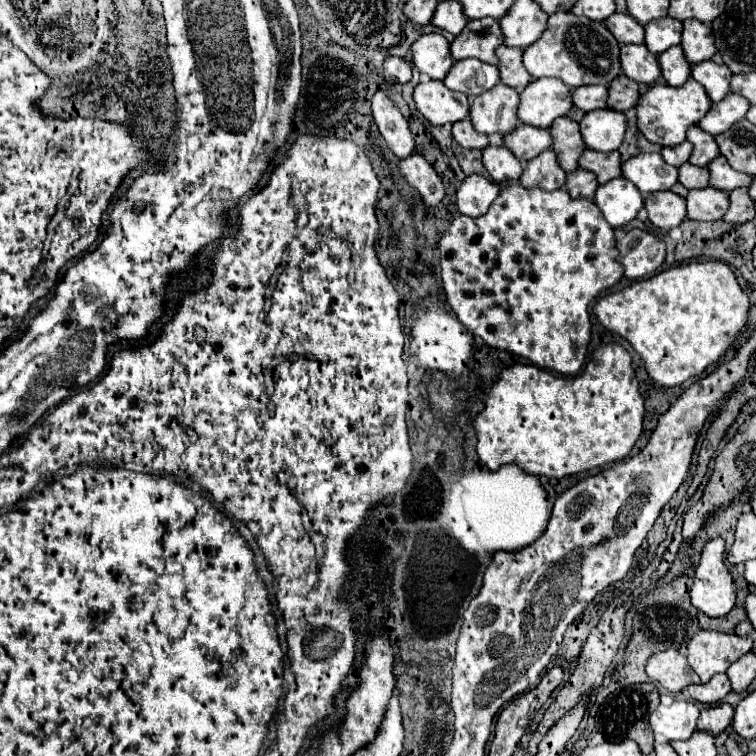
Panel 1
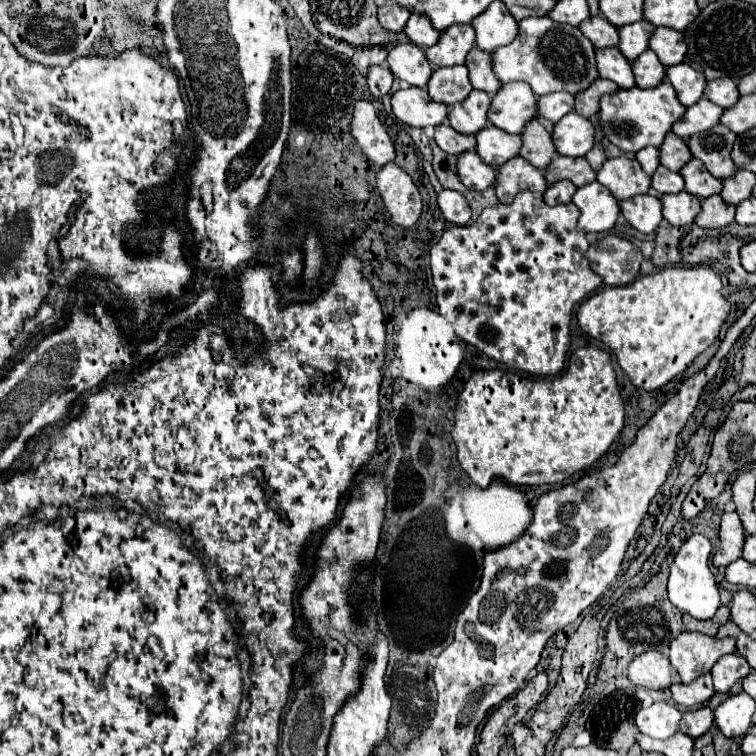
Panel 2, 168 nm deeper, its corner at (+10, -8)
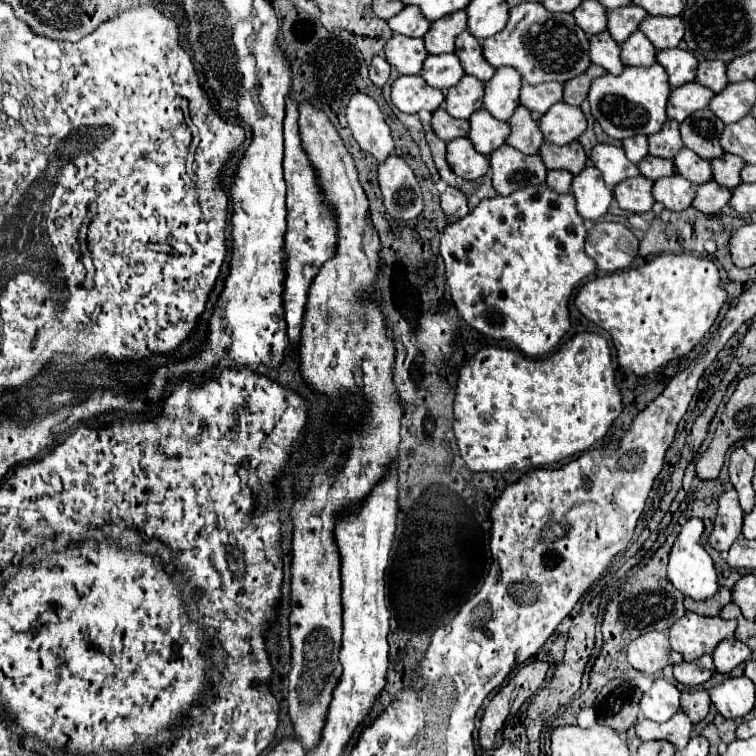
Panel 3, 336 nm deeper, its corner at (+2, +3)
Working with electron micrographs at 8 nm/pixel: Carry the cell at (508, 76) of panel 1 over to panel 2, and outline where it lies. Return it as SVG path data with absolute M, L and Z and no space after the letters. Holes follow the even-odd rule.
M472 48L466 58L466 68L470 70L470 82L474 88L488 92L494 96L498 88L502 88L502 82L496 80L494 68L492 68L492 54L482 52L480 48Z

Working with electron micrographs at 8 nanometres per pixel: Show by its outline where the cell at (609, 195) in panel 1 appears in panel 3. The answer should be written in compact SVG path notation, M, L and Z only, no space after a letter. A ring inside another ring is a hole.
M586 165L582 173L572 179L572 195L576 199L578 215L588 221L602 217L614 199L612 191L602 181L602 175L592 165Z

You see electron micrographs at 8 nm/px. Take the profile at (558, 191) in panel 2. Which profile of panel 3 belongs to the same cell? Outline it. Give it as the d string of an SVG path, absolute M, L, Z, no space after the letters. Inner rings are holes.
M548 171L546 177L546 187L556 191L556 193L570 193L570 183L572 183L572 173L568 171Z

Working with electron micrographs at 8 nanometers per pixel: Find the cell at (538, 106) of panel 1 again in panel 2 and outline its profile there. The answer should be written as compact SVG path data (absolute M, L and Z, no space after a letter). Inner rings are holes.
M510 82L510 84L502 84L500 92L492 98L492 106L490 106L490 122L510 134L522 134L524 132L524 124L528 124L530 120L538 118L538 96L534 96L532 88L526 82Z

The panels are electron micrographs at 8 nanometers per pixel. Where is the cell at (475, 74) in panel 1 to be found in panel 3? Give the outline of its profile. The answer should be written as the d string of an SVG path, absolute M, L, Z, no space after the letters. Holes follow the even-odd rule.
M442 53L442 55L428 55L420 77L430 85L436 87L440 91L448 91L452 85L456 85L460 81L460 77L464 75L462 65L458 61L458 57L454 53Z

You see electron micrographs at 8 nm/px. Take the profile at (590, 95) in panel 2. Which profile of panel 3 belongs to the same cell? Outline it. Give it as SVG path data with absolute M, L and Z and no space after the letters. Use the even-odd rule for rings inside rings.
M590 65L590 69L586 69L586 73L582 73L582 75L578 75L578 77L574 77L574 79L564 83L564 97L562 97L562 101L568 103L568 105L580 105L586 99L586 95L588 95L590 81L594 77L604 75L604 73L606 73L606 69L602 69L598 65Z

